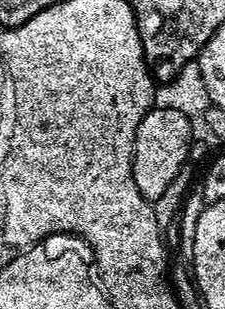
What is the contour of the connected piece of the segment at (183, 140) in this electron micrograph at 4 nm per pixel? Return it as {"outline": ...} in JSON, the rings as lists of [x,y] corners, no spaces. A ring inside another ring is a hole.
{"outline":[[[154,106],[139,122],[139,130],[135,130],[135,146],[133,147],[133,177],[135,186],[139,186],[139,194],[150,202],[162,197],[167,186],[175,181],[185,164],[190,163],[190,148],[194,144],[193,124],[186,113],[168,106]]]}

